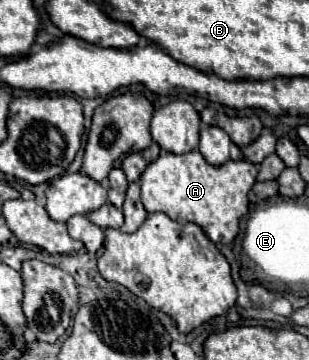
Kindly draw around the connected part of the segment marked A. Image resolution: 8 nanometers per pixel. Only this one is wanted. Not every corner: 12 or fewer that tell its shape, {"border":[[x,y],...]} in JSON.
{"border":[[161,152],[141,202],[229,244],[257,166]]}

